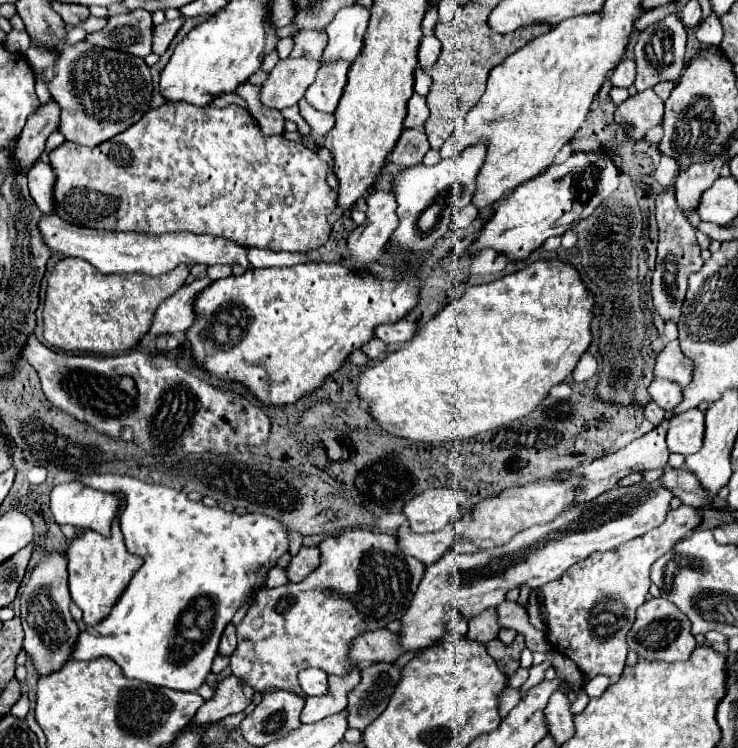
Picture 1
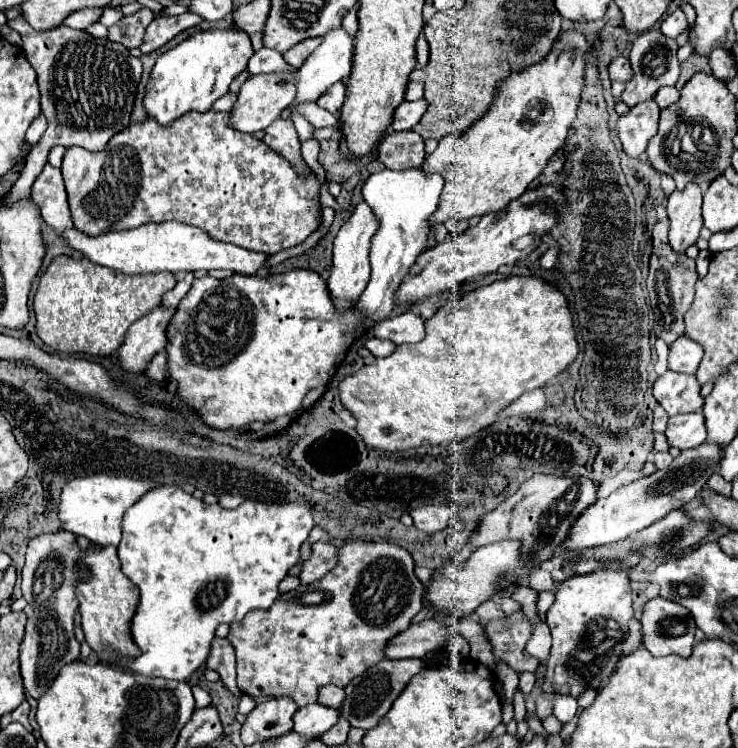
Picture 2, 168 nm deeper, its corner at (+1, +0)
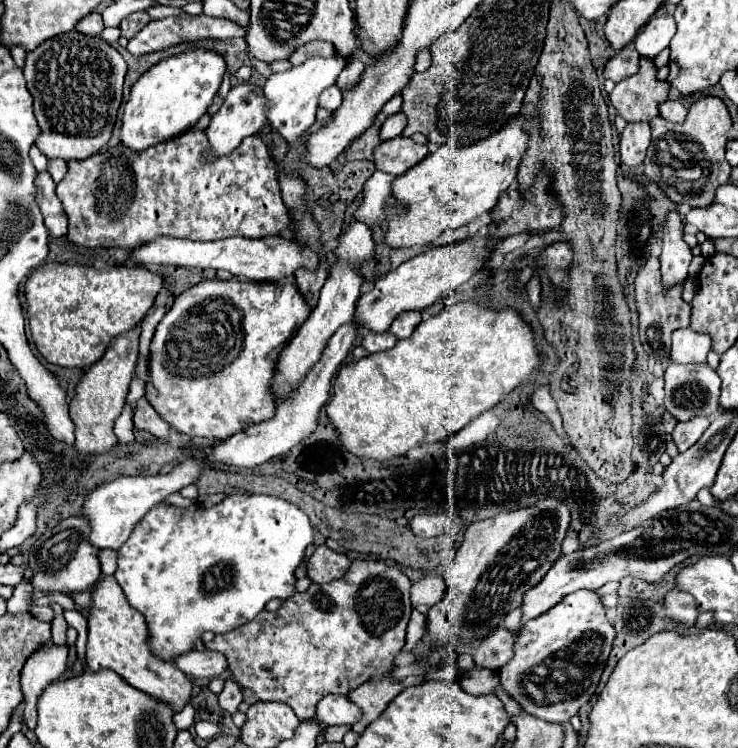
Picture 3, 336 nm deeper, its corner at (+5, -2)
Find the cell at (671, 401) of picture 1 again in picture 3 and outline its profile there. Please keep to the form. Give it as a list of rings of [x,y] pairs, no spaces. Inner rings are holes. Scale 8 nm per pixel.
[[[670,363],[670,367],[664,371],[666,381],[666,397],[664,397],[664,409],[676,417],[678,421],[686,421],[700,415],[712,415],[718,411],[718,391],[720,391],[720,379],[718,373],[712,371],[706,363],[704,365],[676,365]]]

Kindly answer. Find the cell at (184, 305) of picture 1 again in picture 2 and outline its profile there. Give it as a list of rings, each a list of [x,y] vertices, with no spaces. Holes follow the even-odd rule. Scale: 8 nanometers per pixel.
[[[156,307],[154,311],[140,317],[128,327],[126,339],[116,351],[118,365],[126,373],[144,373],[152,357],[166,347],[166,325],[172,319],[172,315],[172,309]]]

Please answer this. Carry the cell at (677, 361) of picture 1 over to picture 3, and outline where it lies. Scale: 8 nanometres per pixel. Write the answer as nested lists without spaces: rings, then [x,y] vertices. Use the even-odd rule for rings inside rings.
[[[690,327],[678,329],[672,335],[670,361],[674,363],[706,363],[710,351],[710,337]]]

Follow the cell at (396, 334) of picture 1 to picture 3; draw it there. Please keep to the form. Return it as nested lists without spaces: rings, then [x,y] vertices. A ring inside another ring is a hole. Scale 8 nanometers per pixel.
[[[408,311],[408,313],[402,313],[398,315],[398,319],[394,319],[394,323],[390,325],[388,333],[394,335],[396,339],[406,339],[412,335],[412,331],[416,329],[416,325],[420,323],[420,313],[418,311]]]

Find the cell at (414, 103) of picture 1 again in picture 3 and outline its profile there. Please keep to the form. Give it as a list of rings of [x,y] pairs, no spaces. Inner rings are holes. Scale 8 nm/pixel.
[[[400,111],[400,113],[390,115],[390,117],[384,121],[382,129],[380,129],[380,139],[382,139],[382,141],[388,141],[388,139],[394,139],[394,137],[402,135],[402,131],[404,131],[406,123],[408,123],[406,113],[402,113],[402,111]]]

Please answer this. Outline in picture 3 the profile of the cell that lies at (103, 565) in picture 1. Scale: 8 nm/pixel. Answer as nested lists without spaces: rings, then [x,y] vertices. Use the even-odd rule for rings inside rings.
[[[102,575],[92,589],[88,605],[88,641],[86,641],[86,663],[92,671],[112,669],[124,677],[132,687],[170,703],[174,711],[180,711],[190,699],[190,681],[174,663],[158,663],[150,651],[146,651],[146,621],[136,611],[114,575]]]

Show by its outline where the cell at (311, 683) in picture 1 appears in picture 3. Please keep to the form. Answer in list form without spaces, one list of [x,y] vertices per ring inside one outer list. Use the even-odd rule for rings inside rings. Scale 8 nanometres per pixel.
[[[326,695],[318,703],[316,719],[324,725],[352,725],[360,719],[360,711],[344,695]]]

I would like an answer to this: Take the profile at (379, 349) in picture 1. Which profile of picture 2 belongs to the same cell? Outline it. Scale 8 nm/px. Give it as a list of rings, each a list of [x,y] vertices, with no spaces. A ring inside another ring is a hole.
[[[378,337],[366,339],[364,347],[370,349],[374,357],[386,357],[386,355],[390,355],[396,349],[396,345],[392,341],[384,341],[384,339],[378,339]]]

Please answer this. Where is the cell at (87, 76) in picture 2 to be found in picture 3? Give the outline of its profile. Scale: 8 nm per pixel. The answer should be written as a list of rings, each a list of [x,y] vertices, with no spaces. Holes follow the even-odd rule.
[[[78,31],[62,33],[26,53],[24,77],[34,97],[40,125],[36,147],[50,159],[86,159],[108,145],[122,103],[122,83],[128,65],[122,55],[100,37]]]

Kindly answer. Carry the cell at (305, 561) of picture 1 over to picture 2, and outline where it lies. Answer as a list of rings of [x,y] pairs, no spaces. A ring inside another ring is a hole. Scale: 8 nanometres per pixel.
[[[324,541],[314,543],[310,559],[304,561],[302,565],[302,573],[300,573],[302,585],[310,585],[318,581],[322,575],[334,569],[334,565],[338,565],[338,547],[332,543],[324,543]]]

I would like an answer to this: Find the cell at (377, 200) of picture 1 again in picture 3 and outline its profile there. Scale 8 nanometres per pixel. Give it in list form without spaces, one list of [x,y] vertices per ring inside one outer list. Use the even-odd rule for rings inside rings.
[[[352,221],[348,225],[346,231],[342,231],[338,235],[338,245],[334,249],[336,255],[336,263],[330,269],[330,277],[324,283],[322,291],[320,291],[320,299],[312,311],[312,315],[308,317],[308,321],[300,327],[298,335],[294,335],[294,339],[288,343],[286,351],[280,355],[278,359],[278,367],[276,367],[276,379],[272,385],[272,391],[276,395],[276,401],[282,401],[286,395],[290,395],[290,391],[304,379],[306,371],[320,359],[322,347],[326,345],[326,339],[346,321],[352,321],[354,311],[356,311],[356,301],[360,299],[360,289],[366,281],[366,277],[360,273],[362,265],[374,259],[374,241],[372,241],[372,231],[358,221]]]

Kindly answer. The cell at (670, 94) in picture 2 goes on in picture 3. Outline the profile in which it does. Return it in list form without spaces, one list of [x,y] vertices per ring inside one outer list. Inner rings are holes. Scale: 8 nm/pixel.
[[[668,99],[668,101],[660,103],[660,115],[662,115],[664,119],[682,123],[682,119],[686,119],[686,113],[688,113],[688,111],[686,111],[686,107],[682,105],[682,101],[672,101],[672,99]]]

